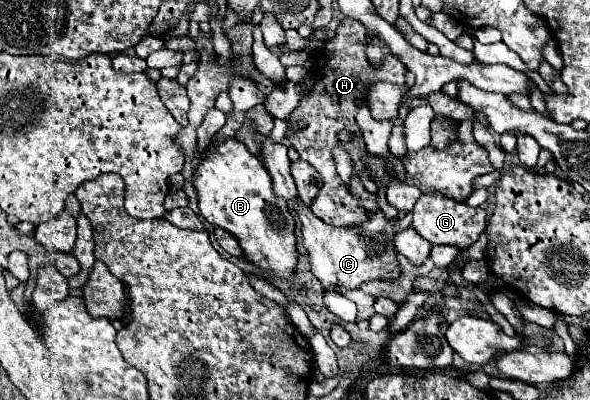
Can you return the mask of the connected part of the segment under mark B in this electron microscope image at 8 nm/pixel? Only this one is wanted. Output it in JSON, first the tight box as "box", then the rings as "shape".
{"box":[193,138,297,278],"shape":[[[213,138],[213,144],[207,146],[199,158],[193,174],[193,186],[201,216],[209,224],[231,232],[239,240],[245,258],[269,270],[275,278],[293,278],[291,274],[297,264],[293,214],[289,204],[275,196],[271,176],[261,160],[245,148],[245,144],[235,138],[225,138],[223,142]]]}

